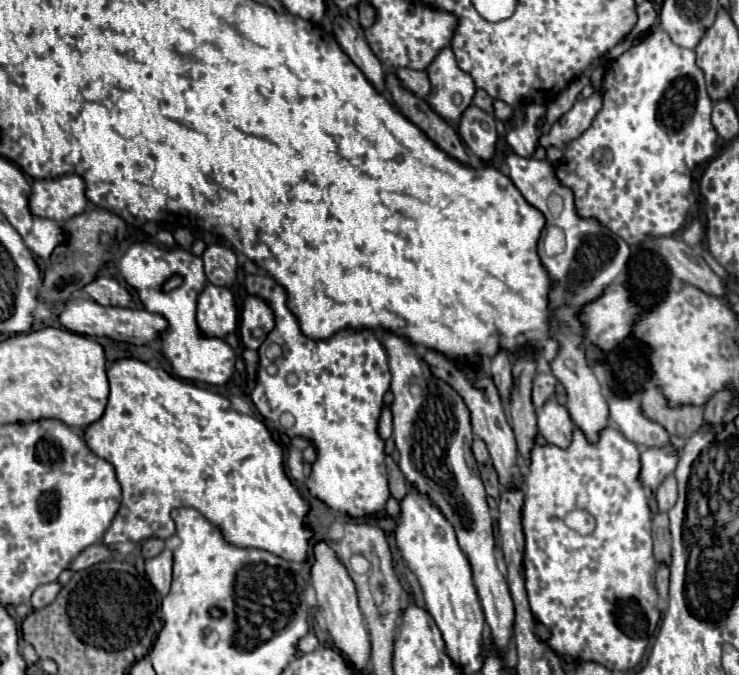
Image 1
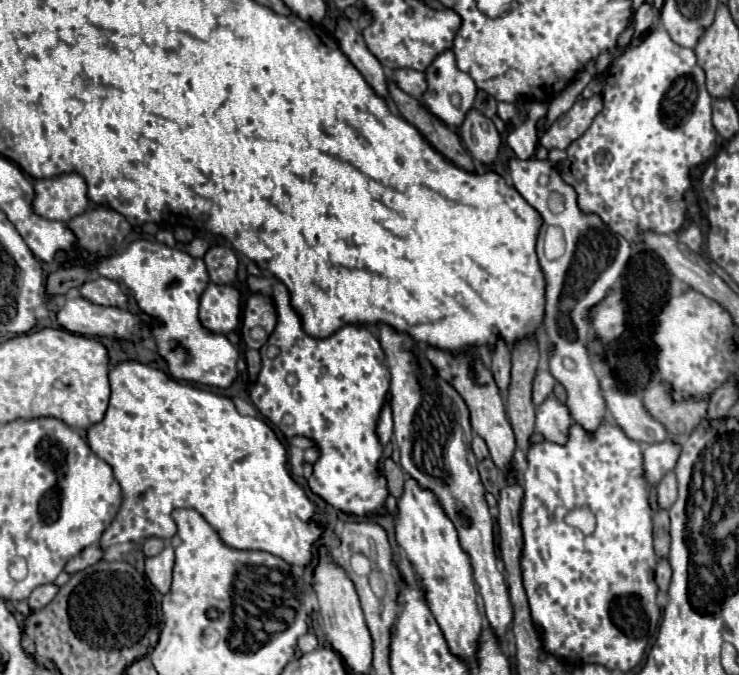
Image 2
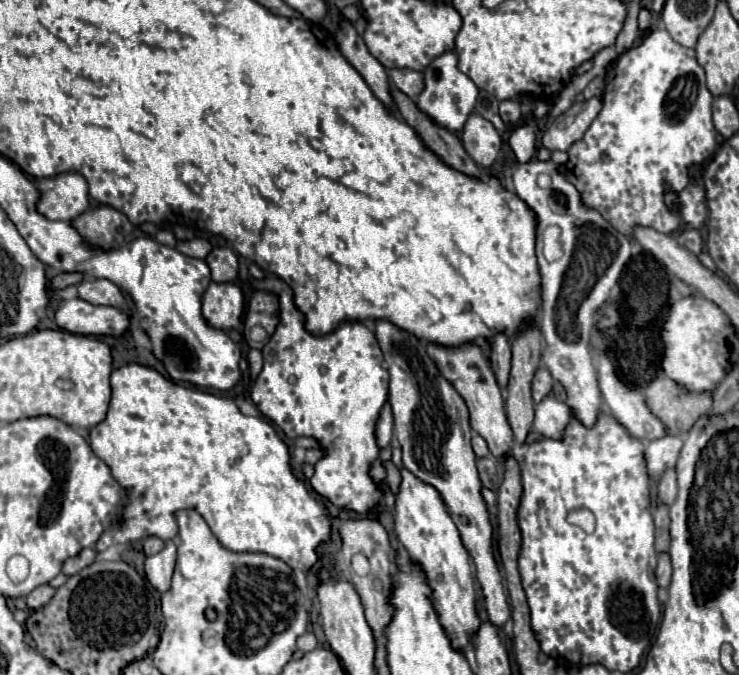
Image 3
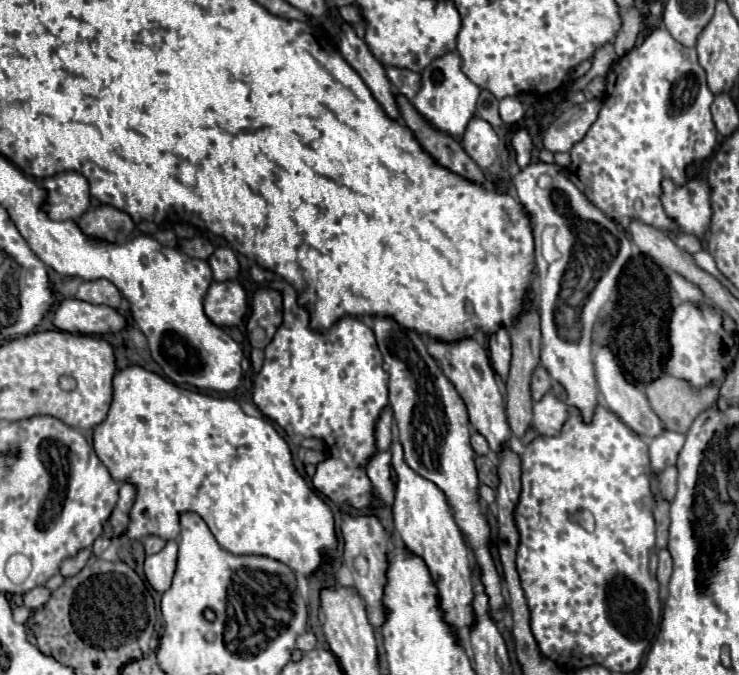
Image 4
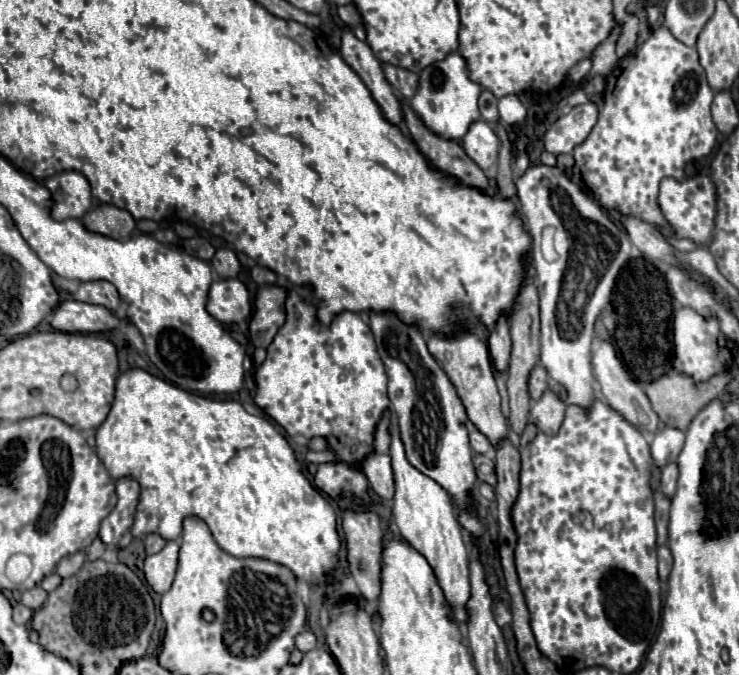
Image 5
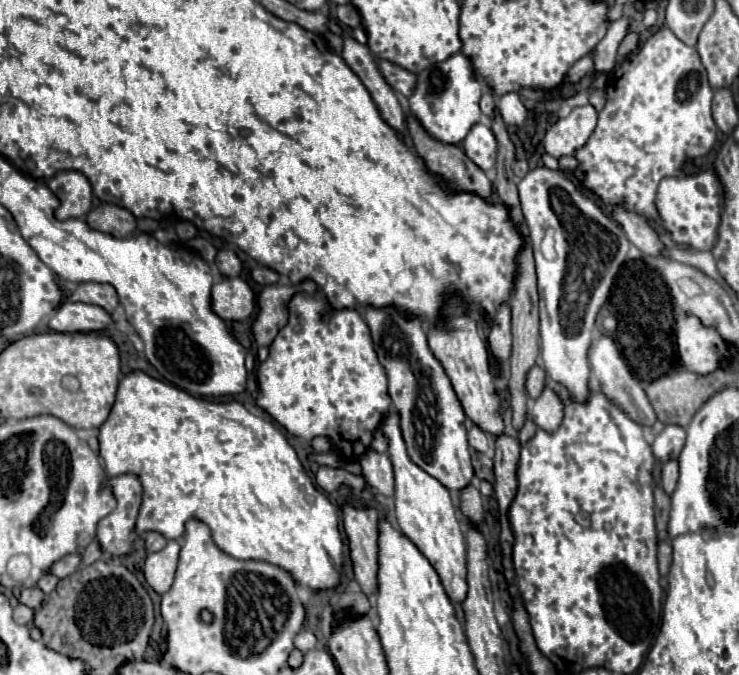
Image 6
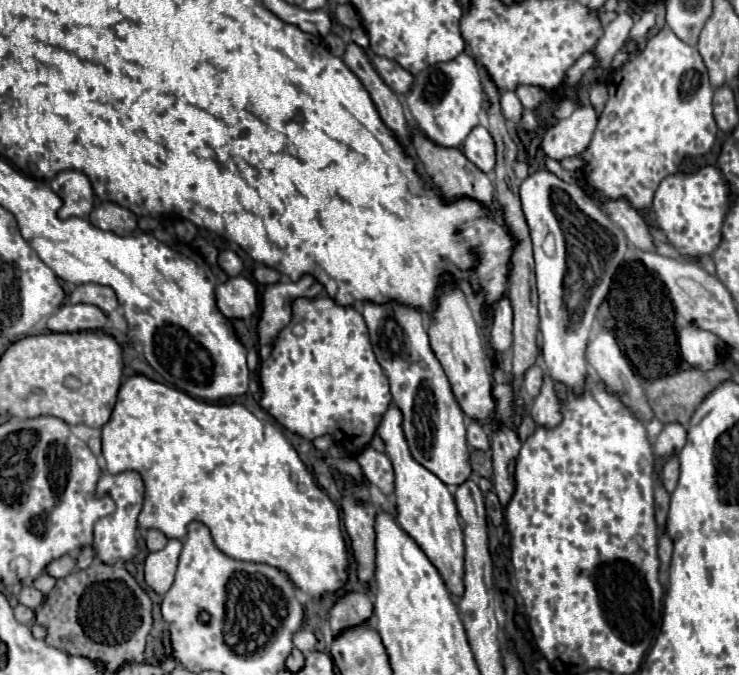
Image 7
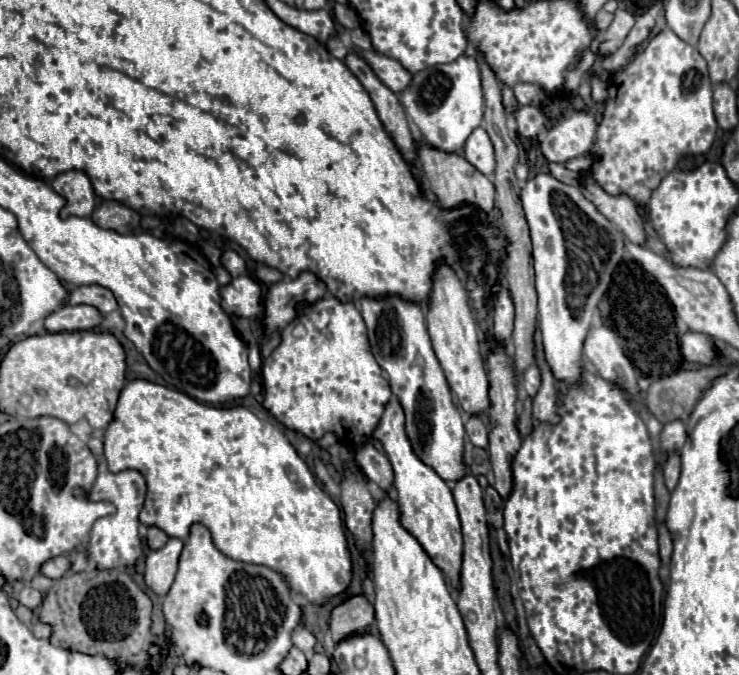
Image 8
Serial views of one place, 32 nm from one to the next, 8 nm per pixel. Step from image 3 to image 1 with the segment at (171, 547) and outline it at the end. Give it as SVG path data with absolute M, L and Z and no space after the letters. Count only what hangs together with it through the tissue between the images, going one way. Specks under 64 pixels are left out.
M164 548L164 552L160 552L158 556L146 560L146 576L162 596L168 594L170 582L172 582L172 550L170 548Z

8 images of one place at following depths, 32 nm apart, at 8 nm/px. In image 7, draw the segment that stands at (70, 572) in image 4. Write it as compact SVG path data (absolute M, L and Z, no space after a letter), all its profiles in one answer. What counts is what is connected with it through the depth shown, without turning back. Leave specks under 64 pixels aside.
M60 556L56 560L52 560L48 566L46 566L46 574L52 576L52 578L62 578L66 574L70 574L74 570L74 558L72 556Z

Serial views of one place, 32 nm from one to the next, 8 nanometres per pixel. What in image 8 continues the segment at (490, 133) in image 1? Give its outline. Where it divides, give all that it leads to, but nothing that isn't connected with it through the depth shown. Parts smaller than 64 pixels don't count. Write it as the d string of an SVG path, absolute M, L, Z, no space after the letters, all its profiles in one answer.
M476 128L464 146L464 158L484 176L494 172L494 148L484 128Z

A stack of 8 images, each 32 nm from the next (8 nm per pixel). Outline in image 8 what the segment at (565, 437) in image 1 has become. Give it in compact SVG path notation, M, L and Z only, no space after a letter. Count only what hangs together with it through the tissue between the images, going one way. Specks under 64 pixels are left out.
M542 368L542 384L538 394L534 396L534 408L532 408L532 416L540 422L558 422L556 416L556 390L554 390L554 374L550 368Z

